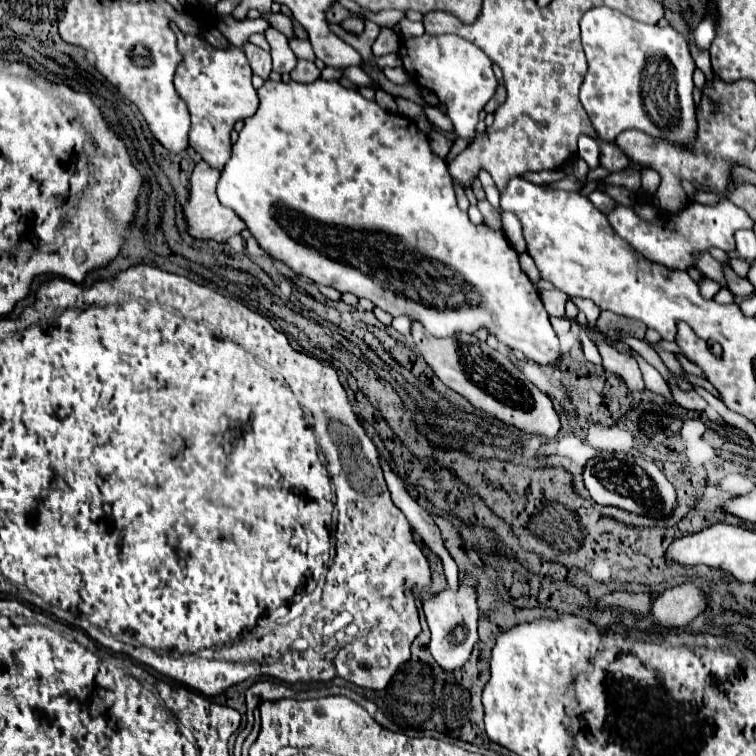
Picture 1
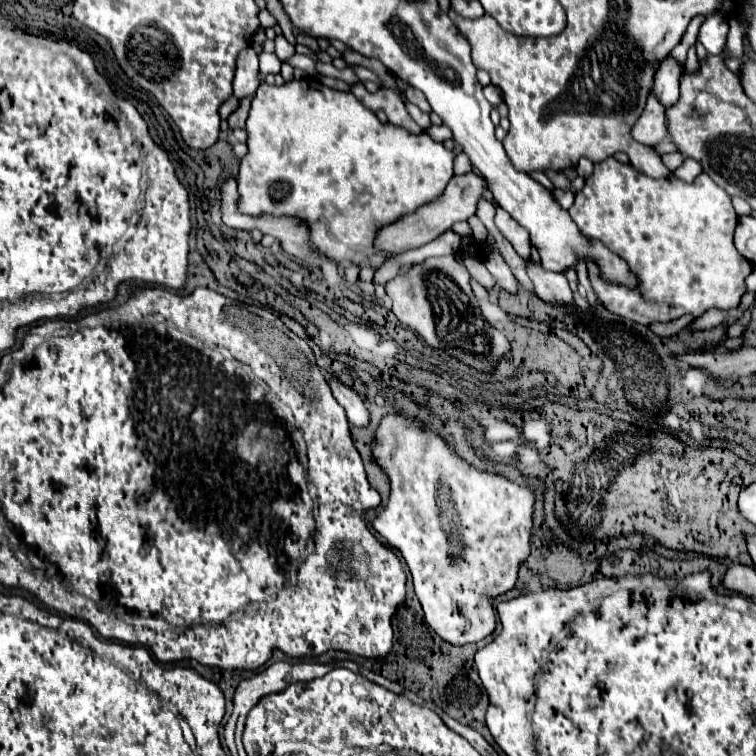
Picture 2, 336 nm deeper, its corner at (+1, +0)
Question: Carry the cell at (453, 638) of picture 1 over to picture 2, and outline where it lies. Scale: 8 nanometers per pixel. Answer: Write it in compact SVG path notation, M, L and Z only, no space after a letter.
M386 416L382 422L380 422L380 428L378 428L378 434L376 434L376 440L374 440L374 458L376 462L384 468L384 472L388 474L390 478L390 502L388 506L376 516L376 520L372 522L374 530L392 546L392 548L398 548L400 554L404 556L408 568L410 568L410 574L412 574L412 580L414 580L414 592L422 604L422 610L424 610L424 618L428 622L428 626L442 638L446 640L448 644L452 646L464 646L468 642L478 642L482 638L486 638L488 634L494 632L496 628L496 616L494 616L494 598L512 590L514 584L516 584L516 574L518 574L518 566L522 560L528 558L530 554L530 528L532 528L532 504L534 504L534 492L530 488L524 488L524 486L518 486L516 482L510 482L508 478L502 478L502 476L496 476L492 472L480 472L476 470L474 466L466 464L464 460L460 460L448 446L446 442L436 436L436 434L430 434L418 426L412 426L412 424L406 424L406 420L402 416Z

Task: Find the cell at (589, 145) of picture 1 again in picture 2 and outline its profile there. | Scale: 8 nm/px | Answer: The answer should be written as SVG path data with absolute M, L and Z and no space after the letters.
M608 158L594 164L592 176L586 180L586 186L576 192L576 202L568 214L580 232L602 240L614 254L624 258L630 270L640 278L640 292L632 292L628 288L606 286L600 280L598 270L594 266L588 268L590 282L600 302L614 314L630 318L638 324L668 322L684 314L702 316L712 306L730 310L738 306L742 294L746 292L744 278L752 272L752 264L736 250L732 242L738 216L732 208L730 196L704 172L692 184L676 180L674 176L654 180L638 172L632 164L620 164L616 158Z

